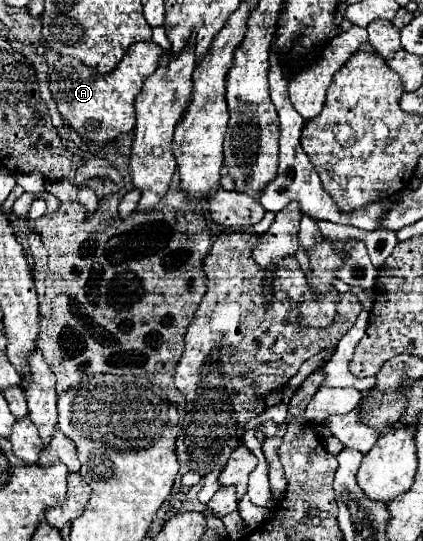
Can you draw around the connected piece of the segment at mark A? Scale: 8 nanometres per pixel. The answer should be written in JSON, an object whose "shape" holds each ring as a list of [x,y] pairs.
{"shape":[[[136,42],[110,74],[100,74],[76,58],[60,56],[52,64],[48,80],[52,98],[56,100],[62,118],[68,120],[82,138],[100,144],[112,142],[122,132],[130,132],[136,126],[134,98],[142,90],[144,78],[148,78],[158,68],[162,54],[164,50],[154,42]]]}

